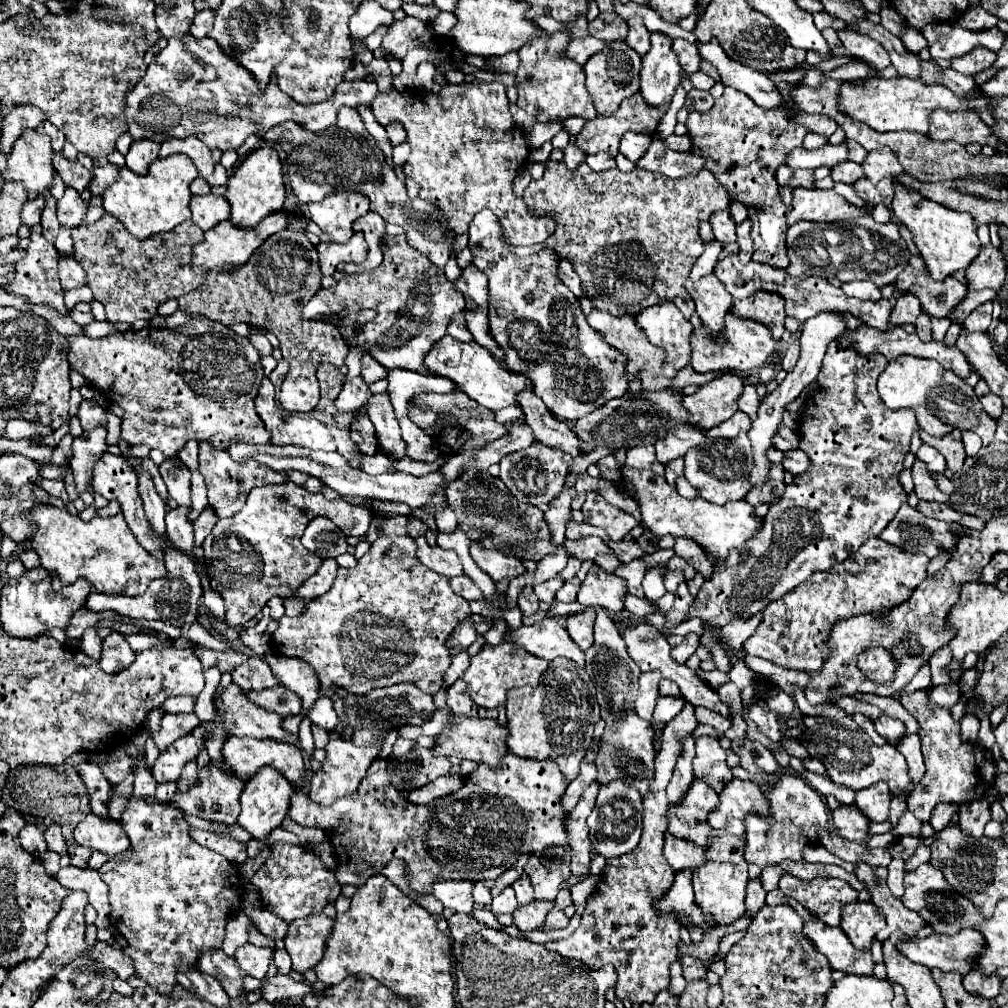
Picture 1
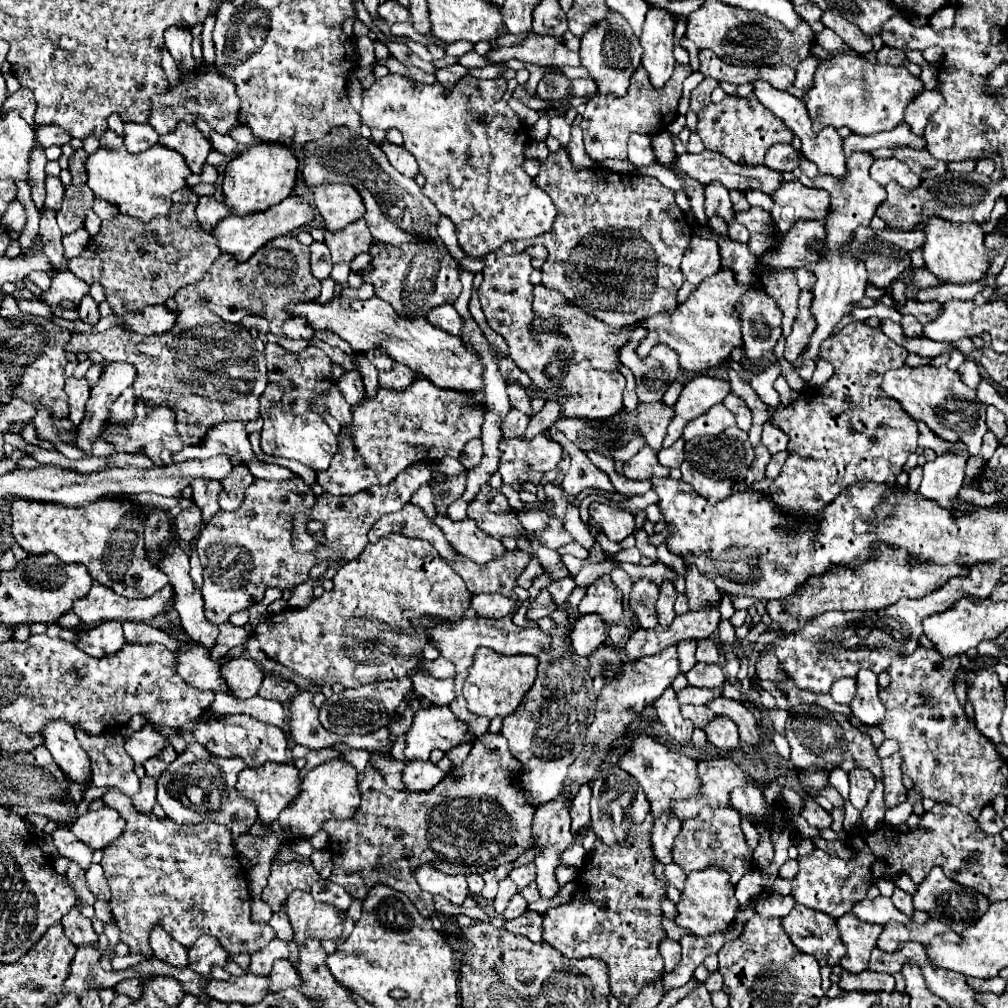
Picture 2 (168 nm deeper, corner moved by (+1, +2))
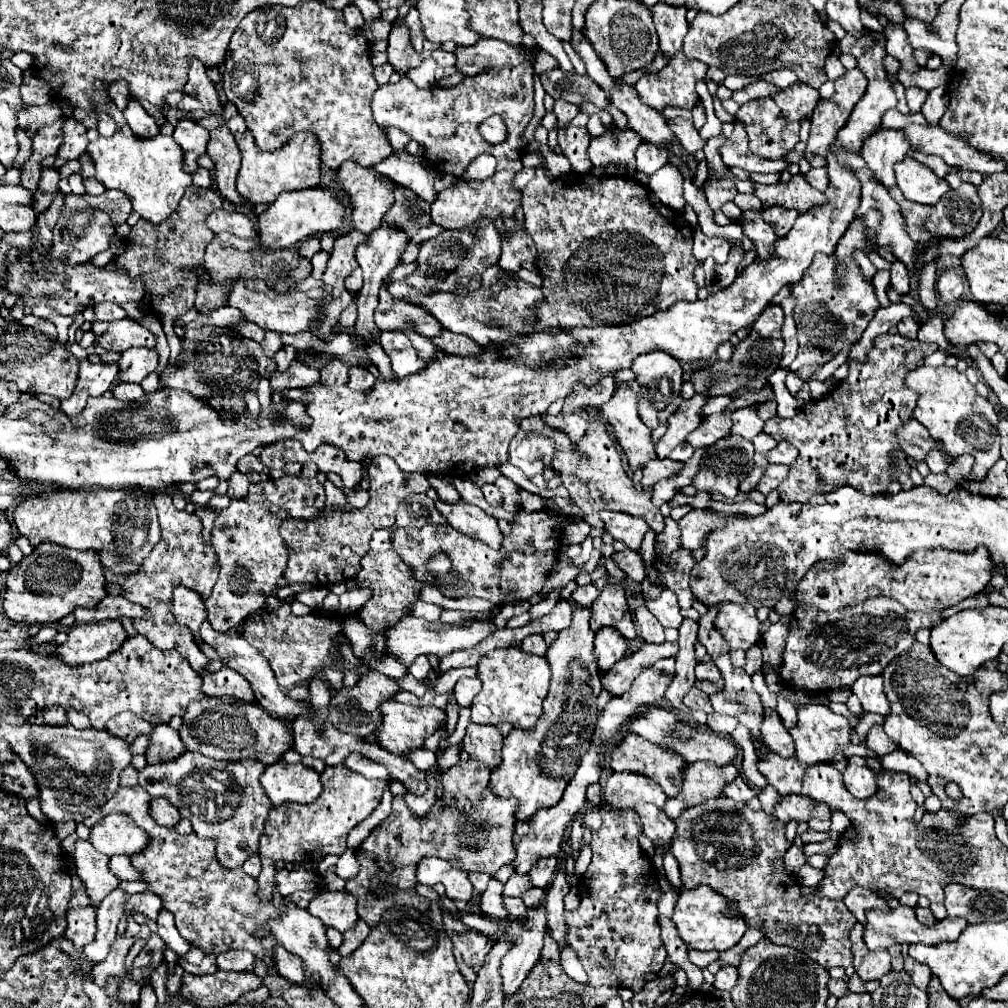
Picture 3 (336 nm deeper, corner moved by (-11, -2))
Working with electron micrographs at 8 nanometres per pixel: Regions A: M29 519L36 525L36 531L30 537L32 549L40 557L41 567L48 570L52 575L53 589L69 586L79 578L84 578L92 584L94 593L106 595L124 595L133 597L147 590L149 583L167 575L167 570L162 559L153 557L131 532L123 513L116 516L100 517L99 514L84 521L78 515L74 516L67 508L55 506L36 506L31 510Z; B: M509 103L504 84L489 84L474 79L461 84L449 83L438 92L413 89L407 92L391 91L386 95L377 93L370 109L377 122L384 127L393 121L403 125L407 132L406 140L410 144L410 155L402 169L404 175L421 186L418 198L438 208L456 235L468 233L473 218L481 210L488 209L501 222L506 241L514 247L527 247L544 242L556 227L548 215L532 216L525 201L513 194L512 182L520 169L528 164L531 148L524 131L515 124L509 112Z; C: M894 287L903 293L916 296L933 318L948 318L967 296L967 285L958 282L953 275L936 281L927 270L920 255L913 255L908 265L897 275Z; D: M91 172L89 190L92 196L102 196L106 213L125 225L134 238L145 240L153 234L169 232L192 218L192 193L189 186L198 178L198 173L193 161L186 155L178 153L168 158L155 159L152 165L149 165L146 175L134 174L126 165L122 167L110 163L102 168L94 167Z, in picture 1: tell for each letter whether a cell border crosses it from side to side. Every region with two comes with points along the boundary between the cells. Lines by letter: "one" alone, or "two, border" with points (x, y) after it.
A: one
B: one
C: one
D: two, border (122, 167), (116, 180), (104, 188), (102, 195)

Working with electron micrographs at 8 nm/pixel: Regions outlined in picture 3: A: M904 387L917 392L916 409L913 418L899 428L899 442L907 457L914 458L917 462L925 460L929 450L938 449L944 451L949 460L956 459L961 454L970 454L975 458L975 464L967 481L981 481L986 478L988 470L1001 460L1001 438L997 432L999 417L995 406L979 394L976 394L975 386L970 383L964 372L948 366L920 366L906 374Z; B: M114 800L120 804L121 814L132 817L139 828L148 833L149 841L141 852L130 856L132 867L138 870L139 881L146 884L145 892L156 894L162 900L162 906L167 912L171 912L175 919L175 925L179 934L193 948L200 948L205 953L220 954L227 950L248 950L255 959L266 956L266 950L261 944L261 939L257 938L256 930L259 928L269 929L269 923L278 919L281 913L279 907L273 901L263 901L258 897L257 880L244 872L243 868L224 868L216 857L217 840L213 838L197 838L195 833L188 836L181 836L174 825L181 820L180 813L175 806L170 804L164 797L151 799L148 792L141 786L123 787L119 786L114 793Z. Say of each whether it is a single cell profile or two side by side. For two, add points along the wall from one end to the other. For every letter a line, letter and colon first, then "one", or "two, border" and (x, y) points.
A: two, border (913, 418), (915, 417), (940, 442), (941, 449)
B: two, border (151, 799), (148, 802), (149, 815), (159, 825), (173, 827)

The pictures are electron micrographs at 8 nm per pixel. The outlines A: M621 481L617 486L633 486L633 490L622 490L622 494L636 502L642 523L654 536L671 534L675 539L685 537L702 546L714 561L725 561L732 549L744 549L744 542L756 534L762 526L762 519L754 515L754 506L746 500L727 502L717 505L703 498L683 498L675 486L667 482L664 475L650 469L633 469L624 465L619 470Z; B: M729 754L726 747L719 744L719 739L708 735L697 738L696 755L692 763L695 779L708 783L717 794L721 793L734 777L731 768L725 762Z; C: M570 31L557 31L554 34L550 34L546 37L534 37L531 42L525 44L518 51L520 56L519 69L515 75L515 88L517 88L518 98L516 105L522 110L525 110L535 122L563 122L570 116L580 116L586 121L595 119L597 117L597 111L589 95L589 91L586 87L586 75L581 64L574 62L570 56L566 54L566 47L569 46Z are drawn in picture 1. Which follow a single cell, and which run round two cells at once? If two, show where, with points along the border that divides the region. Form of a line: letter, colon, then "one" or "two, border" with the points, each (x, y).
A: one
B: one
C: one

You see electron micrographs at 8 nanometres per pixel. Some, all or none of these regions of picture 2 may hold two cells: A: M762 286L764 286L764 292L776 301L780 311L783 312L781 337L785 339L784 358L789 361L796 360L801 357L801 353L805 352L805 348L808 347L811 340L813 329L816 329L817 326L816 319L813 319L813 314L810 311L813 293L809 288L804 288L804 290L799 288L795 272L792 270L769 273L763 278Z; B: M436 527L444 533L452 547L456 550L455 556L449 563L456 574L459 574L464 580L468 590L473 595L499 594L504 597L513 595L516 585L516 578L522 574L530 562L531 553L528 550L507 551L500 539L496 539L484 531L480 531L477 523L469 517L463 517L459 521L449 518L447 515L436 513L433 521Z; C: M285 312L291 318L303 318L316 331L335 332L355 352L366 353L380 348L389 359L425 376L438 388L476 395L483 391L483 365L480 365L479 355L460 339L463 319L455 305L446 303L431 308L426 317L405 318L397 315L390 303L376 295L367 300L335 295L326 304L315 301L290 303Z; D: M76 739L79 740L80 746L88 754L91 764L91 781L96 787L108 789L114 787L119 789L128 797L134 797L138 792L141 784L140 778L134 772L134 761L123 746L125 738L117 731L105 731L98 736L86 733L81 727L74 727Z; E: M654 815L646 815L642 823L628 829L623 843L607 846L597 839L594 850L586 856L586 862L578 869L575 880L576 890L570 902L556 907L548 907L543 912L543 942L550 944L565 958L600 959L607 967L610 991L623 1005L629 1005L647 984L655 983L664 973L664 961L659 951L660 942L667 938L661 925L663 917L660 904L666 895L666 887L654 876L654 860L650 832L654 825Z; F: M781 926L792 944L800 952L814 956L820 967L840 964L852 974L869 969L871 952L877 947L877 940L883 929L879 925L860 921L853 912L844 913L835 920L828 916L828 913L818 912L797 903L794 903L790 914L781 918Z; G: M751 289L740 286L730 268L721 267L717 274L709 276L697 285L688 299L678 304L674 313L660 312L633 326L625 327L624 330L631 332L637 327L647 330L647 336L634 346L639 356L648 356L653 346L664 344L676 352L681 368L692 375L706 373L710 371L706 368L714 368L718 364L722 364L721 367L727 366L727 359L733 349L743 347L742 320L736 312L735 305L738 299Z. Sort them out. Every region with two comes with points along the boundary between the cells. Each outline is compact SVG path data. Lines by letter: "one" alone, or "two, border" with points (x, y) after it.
A: two, border (801, 289), (797, 295), (797, 311), (790, 333), (785, 339)
B: two, border (507, 551), (500, 557), (490, 559), (485, 563), (477, 563), (466, 555), (457, 553)
C: two, border (425, 317), (429, 323), (436, 327), (459, 335)
D: one
E: one
F: two, border (836, 920), (839, 939), (845, 947), (845, 953), (839, 959), (839, 963)
G: one

